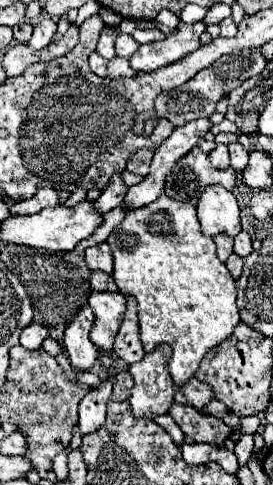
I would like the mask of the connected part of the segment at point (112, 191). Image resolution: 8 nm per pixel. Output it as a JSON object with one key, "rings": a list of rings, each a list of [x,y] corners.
{"rings":[[[116,172],[116,174],[112,176],[110,184],[102,190],[100,198],[96,200],[96,210],[100,210],[102,214],[104,214],[104,212],[110,212],[112,208],[116,208],[116,206],[120,206],[120,204],[124,202],[126,192],[128,192],[128,186],[124,184],[122,174]]]}

